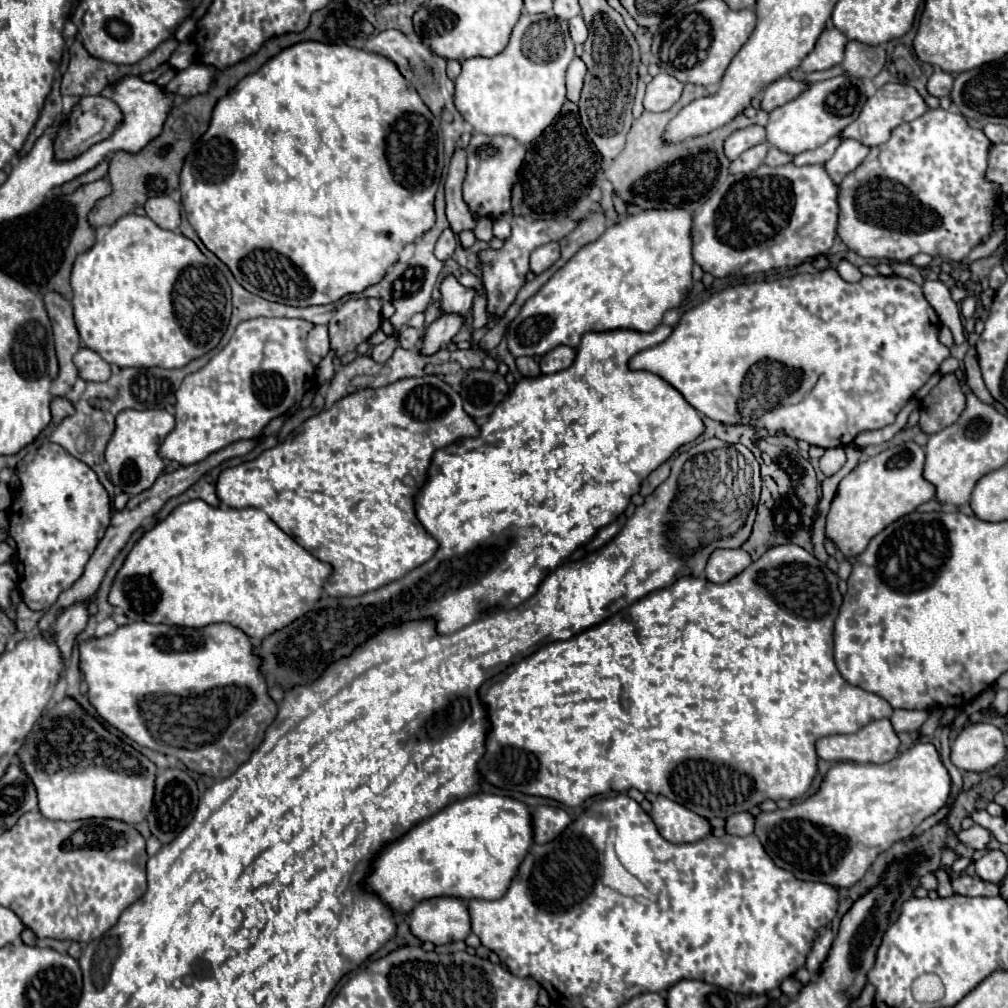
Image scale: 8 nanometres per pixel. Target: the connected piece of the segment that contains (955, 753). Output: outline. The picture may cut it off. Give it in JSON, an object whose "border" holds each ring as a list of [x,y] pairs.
{"border":[[[986,722],[964,728],[950,746],[950,760],[960,770],[988,772],[1004,760],[1002,732]]]}

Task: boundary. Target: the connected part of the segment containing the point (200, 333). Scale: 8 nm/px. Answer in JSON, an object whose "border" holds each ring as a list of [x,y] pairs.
{"border":[[[126,214],[102,242],[76,256],[72,268],[72,306],[82,342],[108,364],[120,368],[182,368],[220,342],[230,320],[230,286],[222,272],[206,266],[208,258],[186,236],[158,228],[148,216]]]}

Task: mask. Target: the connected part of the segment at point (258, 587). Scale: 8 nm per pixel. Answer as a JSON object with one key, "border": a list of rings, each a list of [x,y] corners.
{"border":[[[190,500],[176,506],[164,520],[158,520],[152,530],[138,538],[114,578],[108,602],[114,608],[120,608],[128,620],[188,628],[228,622],[240,628],[248,638],[254,638],[252,642],[260,642],[268,634],[306,614],[322,596],[322,582],[330,572],[330,564],[320,562],[296,544],[262,510],[224,508],[210,506],[204,500]]]}

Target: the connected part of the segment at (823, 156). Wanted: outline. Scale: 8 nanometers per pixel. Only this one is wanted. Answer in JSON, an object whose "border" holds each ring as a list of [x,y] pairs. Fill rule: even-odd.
{"border":[[[832,138],[828,140],[826,144],[822,144],[820,148],[814,148],[814,150],[808,150],[808,152],[800,152],[794,156],[794,164],[796,166],[804,166],[804,164],[824,164],[826,160],[830,160],[830,156],[834,154],[834,150],[838,148],[840,144],[840,138]]]}

